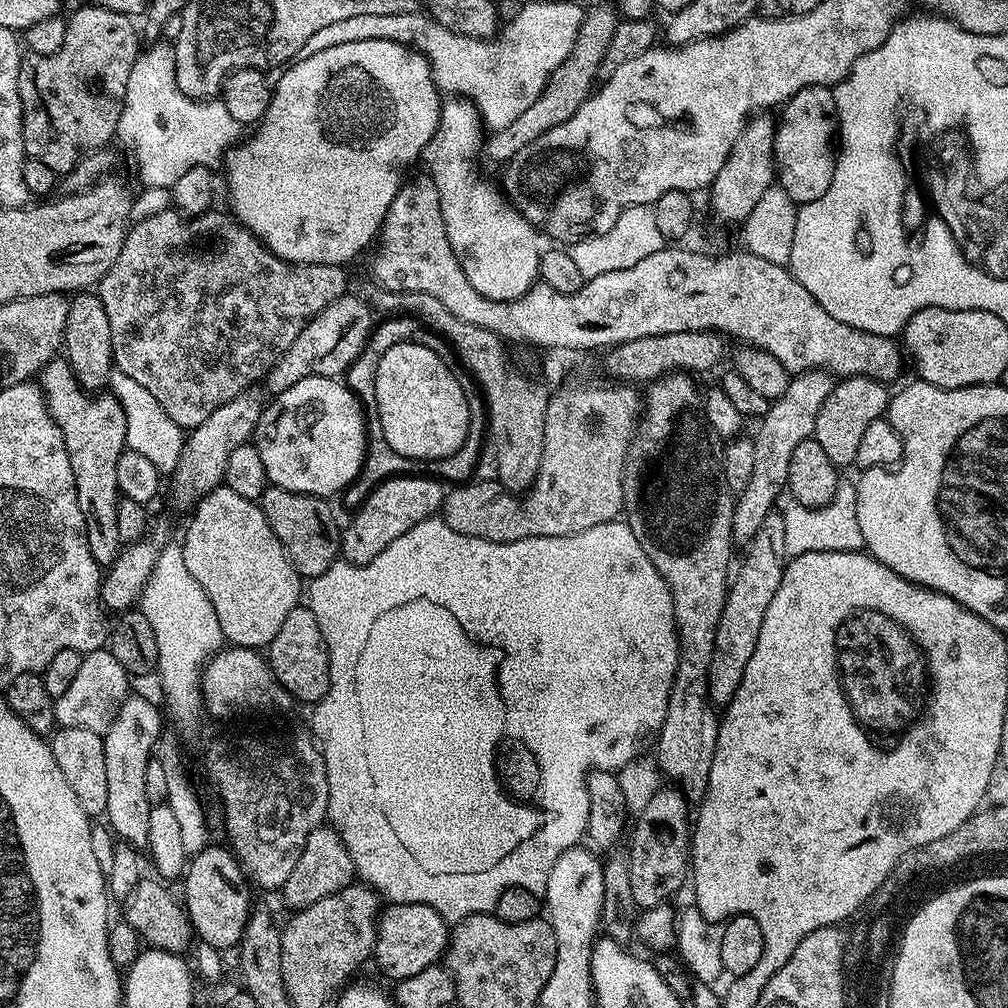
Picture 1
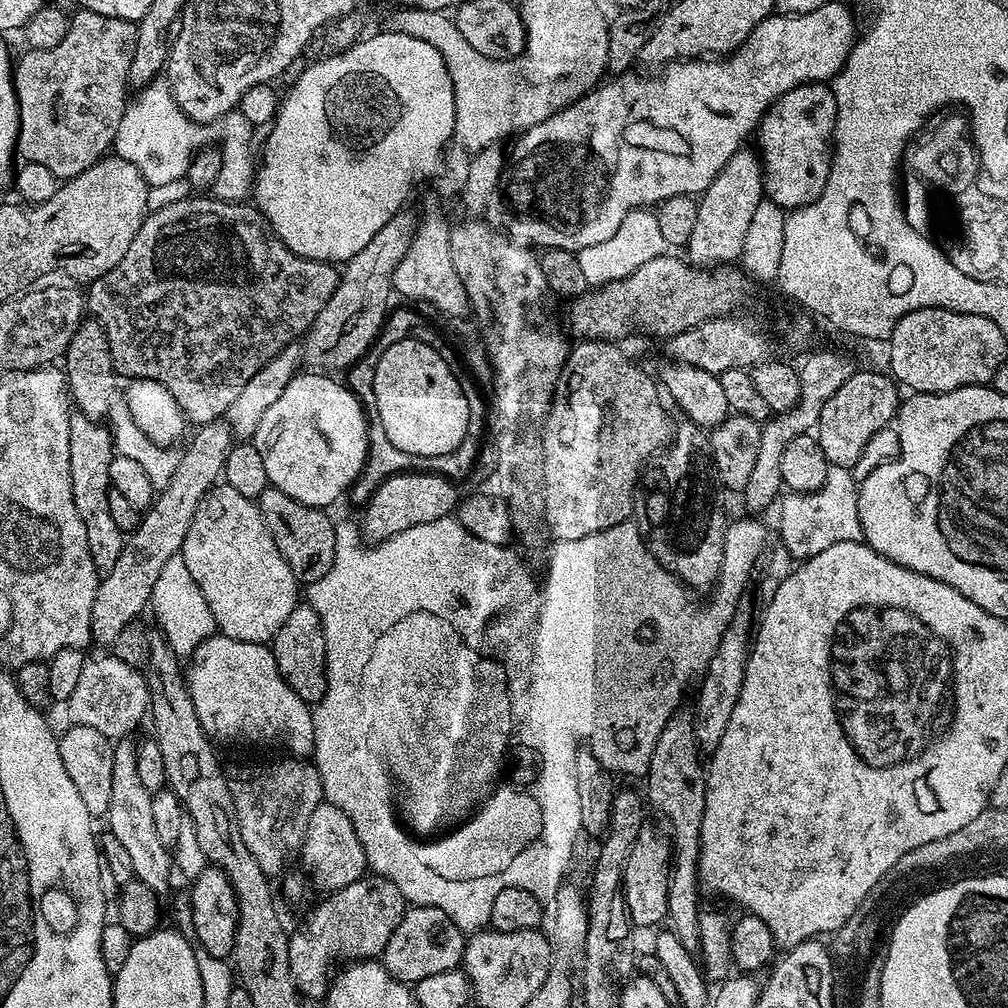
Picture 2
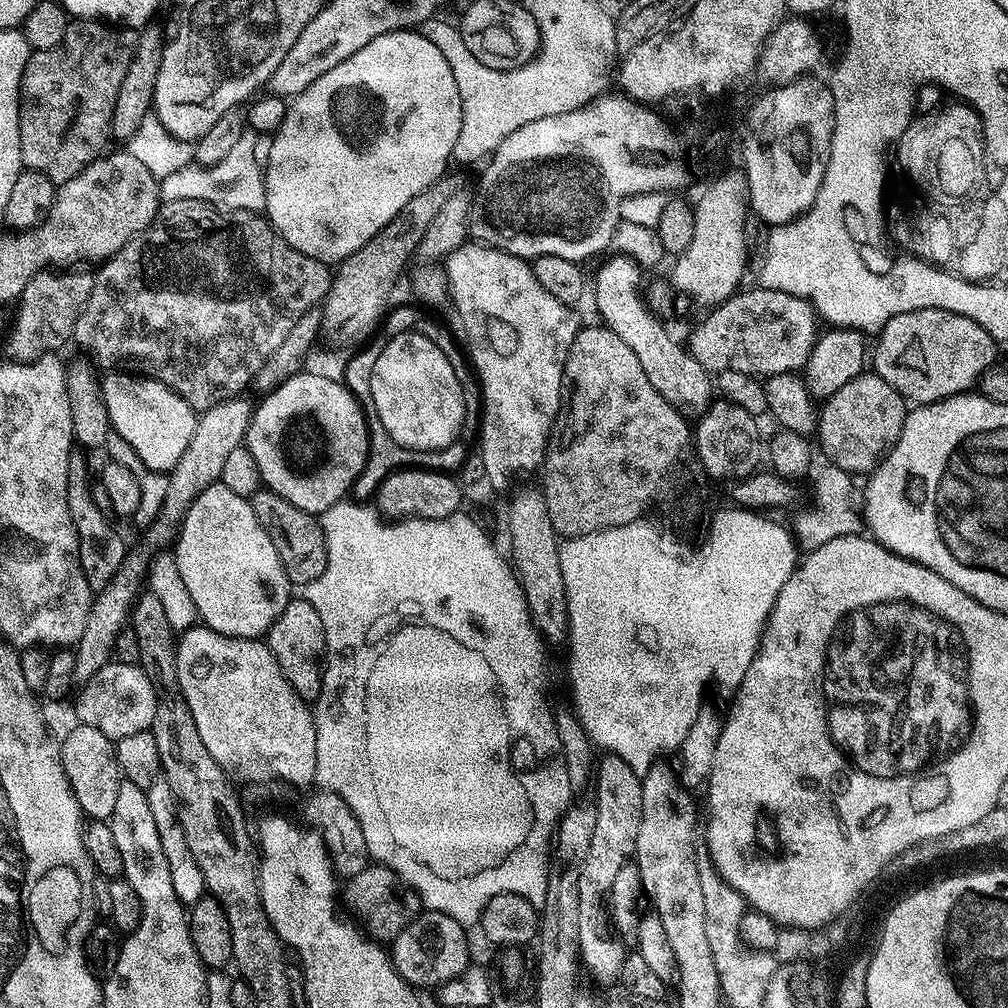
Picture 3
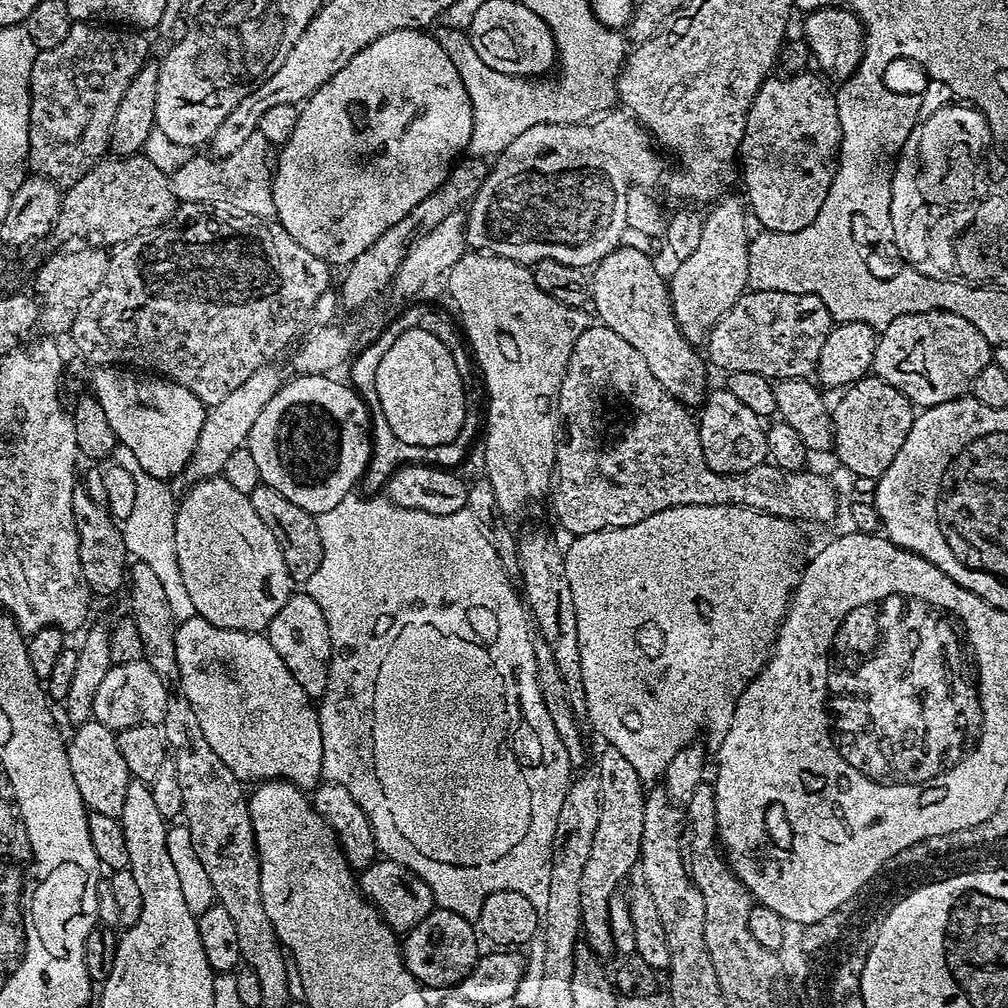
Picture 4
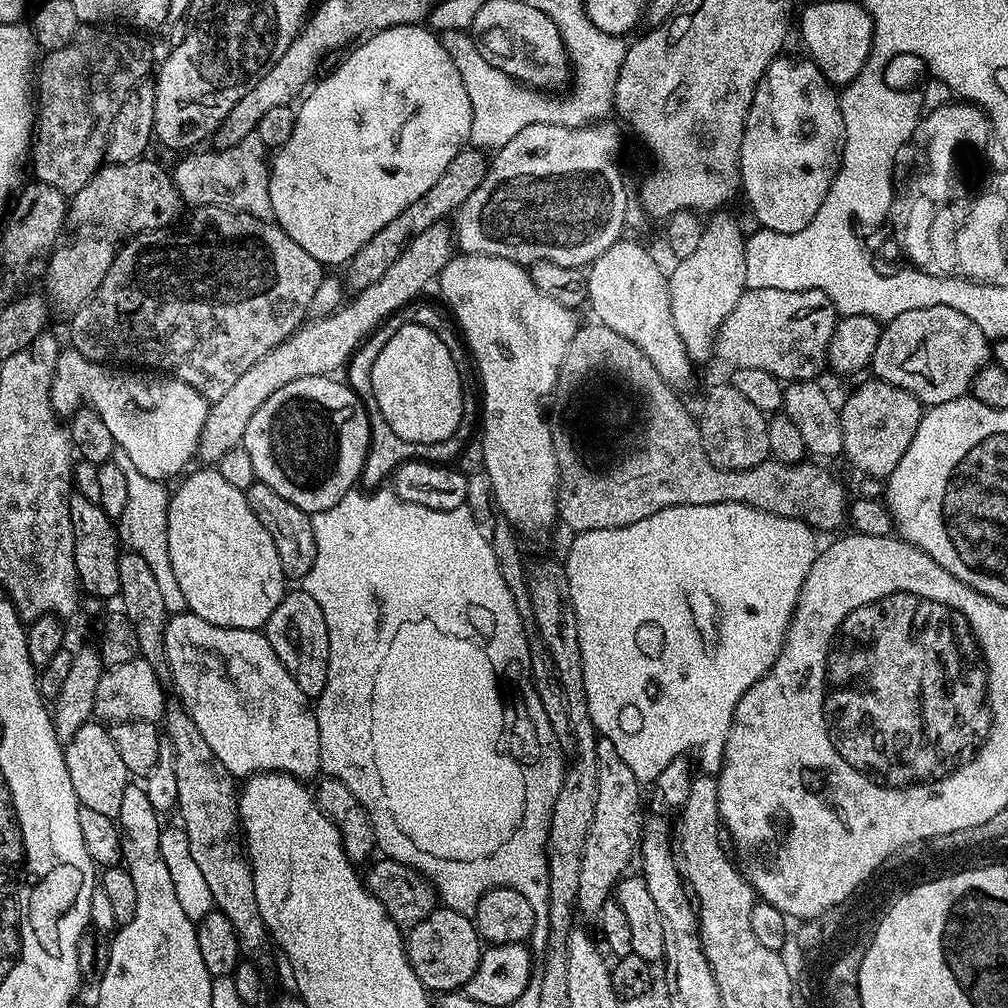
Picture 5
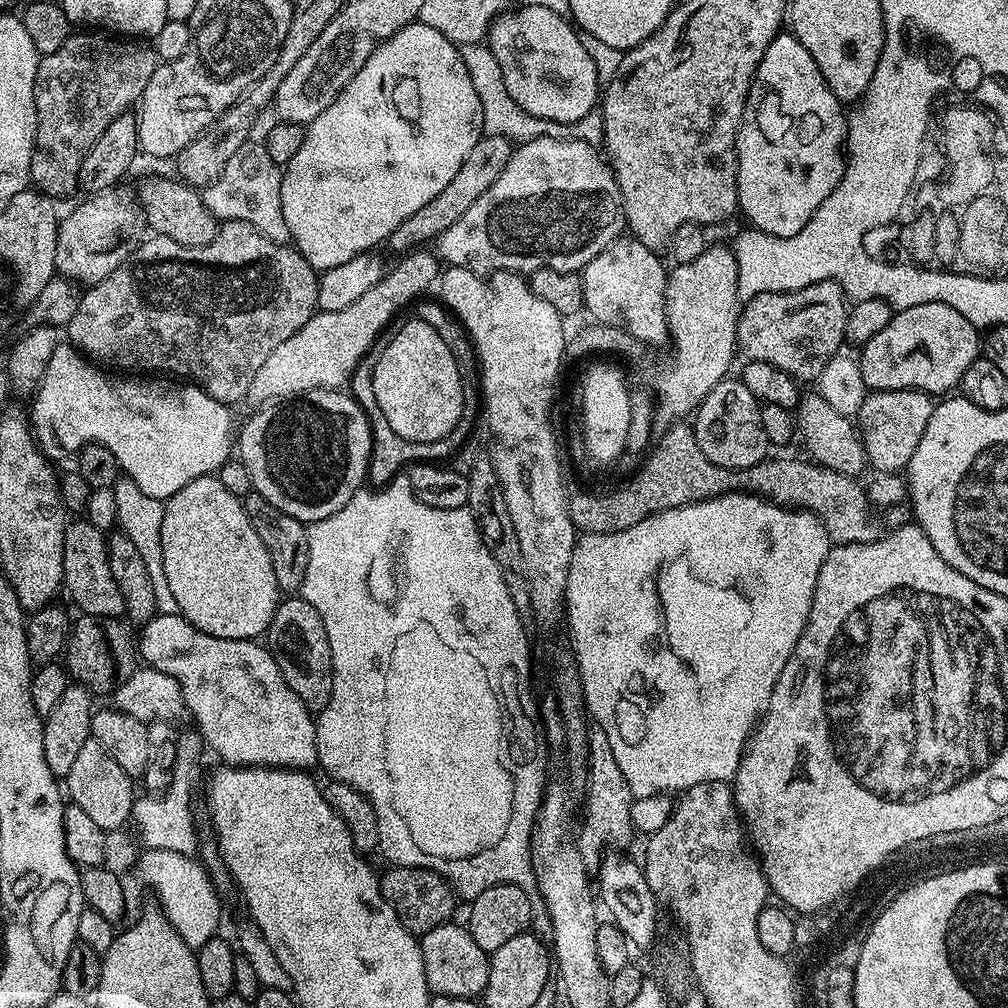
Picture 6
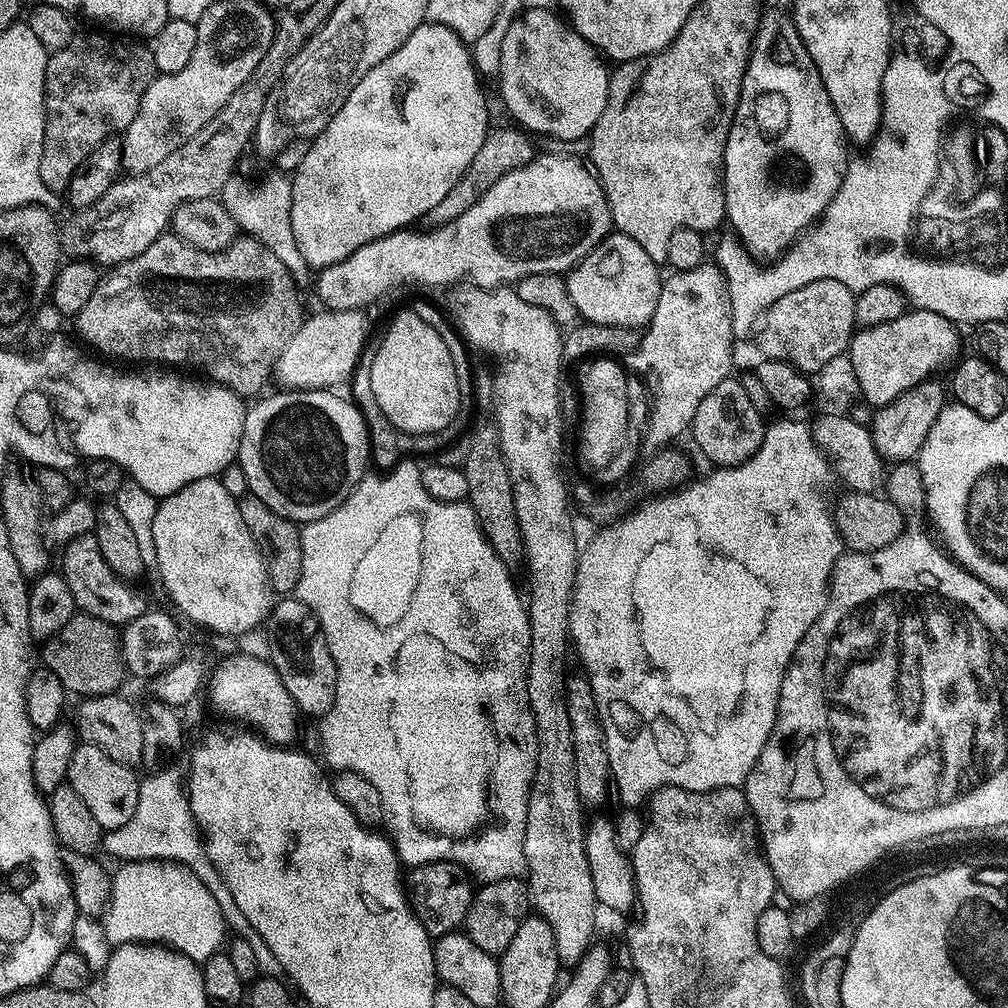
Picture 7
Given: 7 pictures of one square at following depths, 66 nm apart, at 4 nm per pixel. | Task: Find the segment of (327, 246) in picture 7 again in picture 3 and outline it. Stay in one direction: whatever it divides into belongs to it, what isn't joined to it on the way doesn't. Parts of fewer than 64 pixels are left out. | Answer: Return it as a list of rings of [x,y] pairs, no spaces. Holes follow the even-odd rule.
[[[419,30],[391,32],[374,38],[374,42],[366,42],[358,54],[350,54],[346,62],[338,62],[334,70],[326,70],[317,80],[312,80],[302,94],[298,94],[288,104],[288,113],[282,118],[280,127],[271,137],[272,145],[266,150],[266,167],[264,168],[264,207],[267,219],[280,237],[294,246],[302,254],[315,260],[339,262],[350,254],[354,254],[370,238],[374,238],[384,227],[422,190],[444,179],[449,171],[448,164],[452,160],[454,142],[458,142],[458,133],[462,131],[462,98],[458,94],[458,82],[454,82],[454,70],[446,63],[442,50],[430,42]]]

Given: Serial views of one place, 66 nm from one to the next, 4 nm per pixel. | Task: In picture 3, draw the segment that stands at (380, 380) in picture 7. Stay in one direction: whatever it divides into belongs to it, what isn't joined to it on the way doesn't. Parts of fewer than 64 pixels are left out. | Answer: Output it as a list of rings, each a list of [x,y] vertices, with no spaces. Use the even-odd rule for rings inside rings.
[[[409,330],[389,339],[388,345],[378,354],[370,378],[370,394],[374,398],[374,410],[386,426],[386,434],[398,446],[412,448],[416,452],[429,452],[444,448],[461,435],[464,426],[464,395],[458,382],[458,374],[446,354],[438,350],[431,335],[420,333],[420,330]]]

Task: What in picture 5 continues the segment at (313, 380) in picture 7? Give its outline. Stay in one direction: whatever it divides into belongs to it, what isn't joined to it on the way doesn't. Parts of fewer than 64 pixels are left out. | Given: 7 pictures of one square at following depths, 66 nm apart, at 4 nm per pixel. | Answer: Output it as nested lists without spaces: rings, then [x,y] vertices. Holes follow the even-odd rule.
[[[444,222],[427,228],[423,234],[415,236],[406,245],[394,266],[390,266],[390,270],[386,270],[386,274],[382,274],[378,282],[359,289],[353,295],[356,296],[353,300],[351,297],[329,316],[313,319],[312,325],[308,322],[301,324],[291,336],[274,346],[270,354],[258,358],[258,362],[254,362],[254,366],[250,366],[250,370],[246,370],[246,374],[242,374],[242,378],[234,382],[229,393],[211,401],[208,420],[204,423],[204,434],[200,439],[199,459],[204,459],[201,460],[204,462],[218,462],[222,454],[226,454],[226,450],[237,447],[243,441],[246,426],[258,406],[262,406],[266,398],[270,398],[290,382],[311,376],[336,374],[339,368],[341,371],[351,360],[352,353],[364,343],[364,339],[389,316],[407,309],[417,299],[415,296],[431,280],[433,283],[439,277],[441,270],[452,261],[453,255],[453,229]]]

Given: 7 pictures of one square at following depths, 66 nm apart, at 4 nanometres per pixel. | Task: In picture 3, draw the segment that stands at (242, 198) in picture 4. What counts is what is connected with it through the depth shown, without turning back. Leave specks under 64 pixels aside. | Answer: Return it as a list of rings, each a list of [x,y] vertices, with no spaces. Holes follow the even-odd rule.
[[[241,131],[240,135],[248,140],[248,156],[240,156],[236,160],[236,148],[232,147],[226,158],[214,166],[204,168],[195,162],[188,164],[169,176],[160,178],[160,199],[164,202],[178,202],[179,200],[199,200],[206,204],[213,204],[230,212],[254,212],[257,214],[265,211],[264,207],[264,168],[261,159],[252,160],[252,136],[246,136]]]

